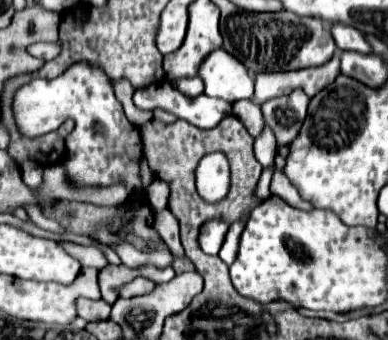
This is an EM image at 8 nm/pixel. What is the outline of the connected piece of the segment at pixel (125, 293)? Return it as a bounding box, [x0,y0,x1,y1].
[120,275,156,297]

